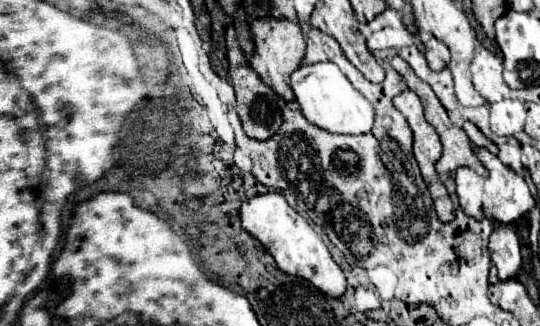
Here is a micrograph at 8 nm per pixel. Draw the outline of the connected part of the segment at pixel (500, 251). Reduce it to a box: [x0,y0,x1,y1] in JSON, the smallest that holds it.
[490,223,520,279]

